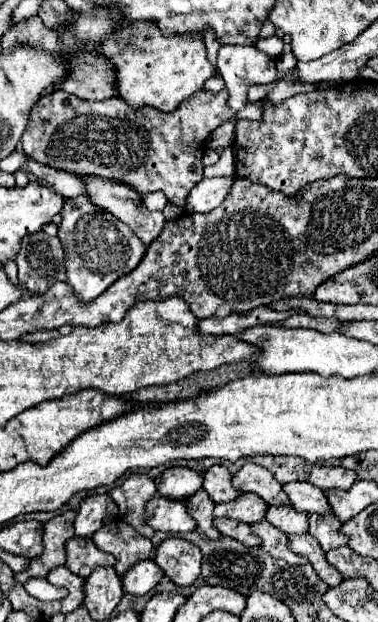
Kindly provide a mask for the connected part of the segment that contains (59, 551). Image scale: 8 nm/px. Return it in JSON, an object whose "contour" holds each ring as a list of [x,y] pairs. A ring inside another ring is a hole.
{"contour":[[[69,510],[65,514],[55,516],[53,520],[49,520],[43,528],[45,528],[45,536],[43,536],[43,544],[45,550],[41,556],[33,558],[29,564],[29,570],[25,570],[25,574],[17,574],[17,582],[25,584],[29,578],[37,576],[37,578],[45,578],[53,568],[63,566],[65,564],[65,542],[69,538],[73,538],[73,520],[75,520],[75,510]]]}

